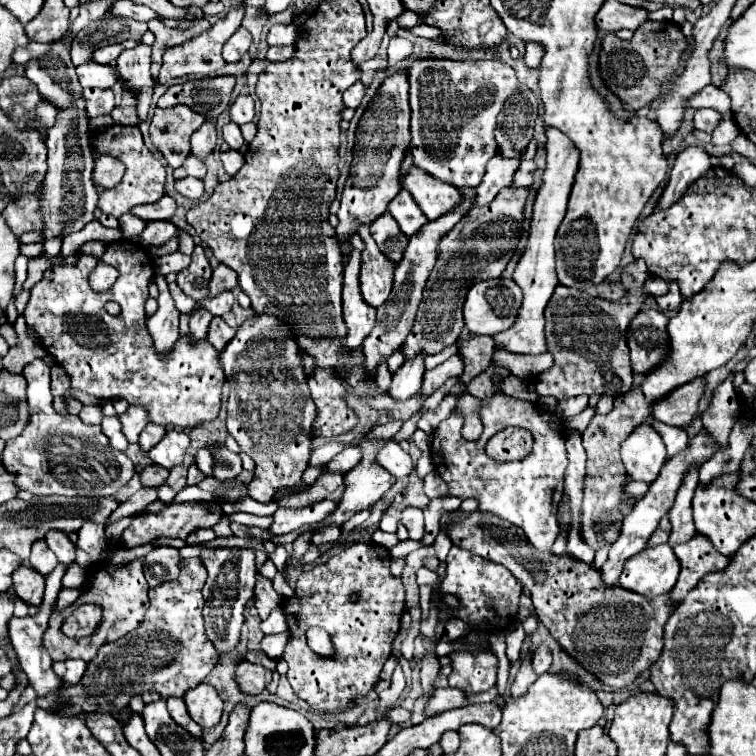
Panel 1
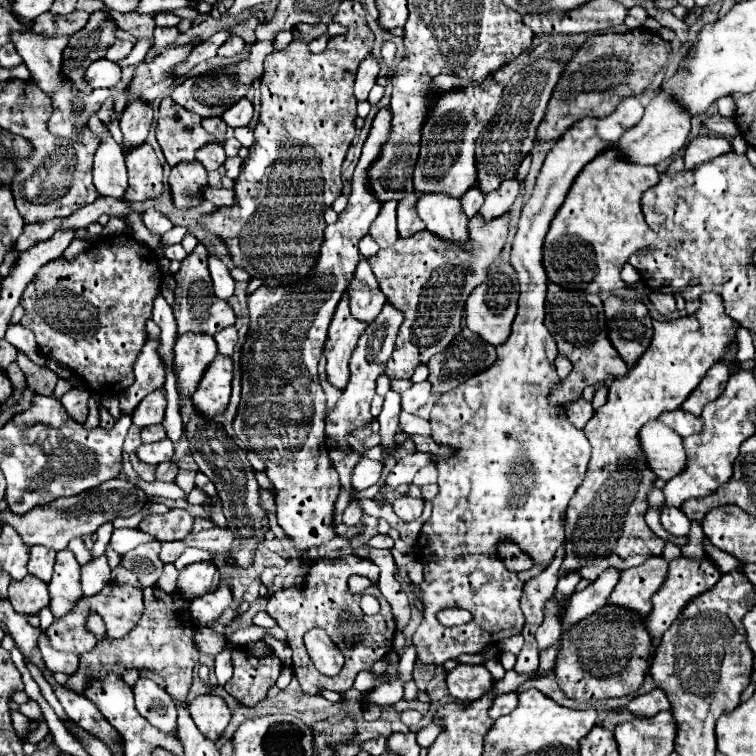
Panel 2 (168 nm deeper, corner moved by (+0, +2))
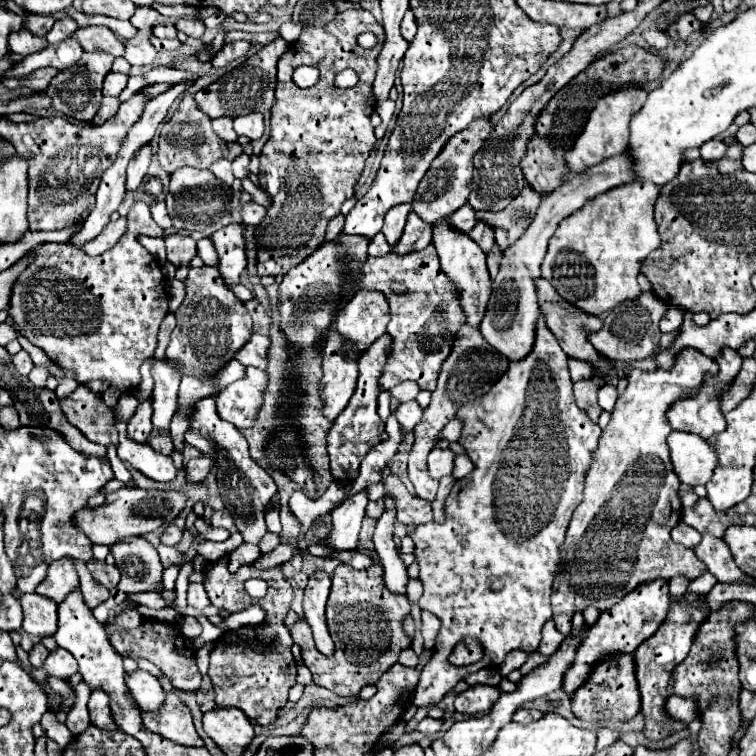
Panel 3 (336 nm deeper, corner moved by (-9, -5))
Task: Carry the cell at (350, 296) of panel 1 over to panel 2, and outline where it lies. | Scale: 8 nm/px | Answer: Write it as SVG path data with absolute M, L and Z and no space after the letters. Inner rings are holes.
M345 294L337 304L335 316L329 326L329 336L325 342L327 380L339 390L343 390L349 382L349 358L365 328L367 328L365 322L351 316L349 298Z

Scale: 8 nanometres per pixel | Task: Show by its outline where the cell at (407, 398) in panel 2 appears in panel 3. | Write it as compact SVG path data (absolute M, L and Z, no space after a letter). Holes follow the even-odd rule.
M406 401L406 403L400 403L400 407L394 411L394 417L400 421L402 433L412 431L414 425L420 423L422 411L424 411L424 409L418 405L418 401Z

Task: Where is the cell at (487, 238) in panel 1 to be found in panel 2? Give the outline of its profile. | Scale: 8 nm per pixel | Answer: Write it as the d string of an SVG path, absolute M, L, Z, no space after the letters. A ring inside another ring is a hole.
M509 214L489 222L485 222L481 216L473 216L469 220L467 244L449 244L423 230L411 238L399 238L391 248L379 250L369 258L371 270L379 280L387 302L405 316L391 360L385 364L385 376L411 378L419 364L427 364L433 354L443 352L461 332L465 300L473 288L487 278L489 266L499 260L507 238L507 228Z

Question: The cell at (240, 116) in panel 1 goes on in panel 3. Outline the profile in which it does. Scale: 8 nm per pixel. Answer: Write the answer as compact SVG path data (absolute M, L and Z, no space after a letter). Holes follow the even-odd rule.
M248 113L248 115L234 117L234 131L238 135L246 135L248 139L260 139L264 131L262 113Z

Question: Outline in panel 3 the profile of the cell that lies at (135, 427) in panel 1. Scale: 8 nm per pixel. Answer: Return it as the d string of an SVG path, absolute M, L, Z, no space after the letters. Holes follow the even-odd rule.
M154 363L152 377L156 381L154 385L154 415L152 423L158 429L168 429L168 423L172 419L172 411L176 411L176 395L178 395L178 383L180 375L172 371L166 363Z

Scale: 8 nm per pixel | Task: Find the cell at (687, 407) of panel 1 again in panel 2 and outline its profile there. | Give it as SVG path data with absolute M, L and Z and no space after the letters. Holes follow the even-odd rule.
M719 362L719 364L713 364L709 370L707 370L707 376L701 380L701 384L691 392L691 396L683 402L683 410L685 412L691 412L693 416L699 416L703 406L715 398L719 398L723 394L723 388L731 376L731 368L735 366L737 362Z

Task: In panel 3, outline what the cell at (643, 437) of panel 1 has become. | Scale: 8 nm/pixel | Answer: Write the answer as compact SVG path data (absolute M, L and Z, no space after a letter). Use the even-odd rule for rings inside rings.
M672 431L666 439L674 473L680 483L696 487L706 485L716 467L716 455L708 443L692 433Z

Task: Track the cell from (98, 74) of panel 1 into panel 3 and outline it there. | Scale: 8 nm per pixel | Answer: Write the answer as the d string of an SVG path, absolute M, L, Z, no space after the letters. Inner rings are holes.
M108 73L104 79L104 87L102 87L102 95L110 95L110 97L118 97L122 93L122 89L126 87L128 75L122 73Z

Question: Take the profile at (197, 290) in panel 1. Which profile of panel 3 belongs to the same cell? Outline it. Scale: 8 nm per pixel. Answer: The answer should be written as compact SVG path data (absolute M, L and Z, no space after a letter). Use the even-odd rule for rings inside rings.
M204 265L200 269L190 269L184 285L186 297L174 313L178 323L166 349L166 357L180 361L182 373L204 377L208 371L216 371L216 367L232 359L234 353L250 339L252 317L248 315L244 303L228 287L224 287L216 267Z

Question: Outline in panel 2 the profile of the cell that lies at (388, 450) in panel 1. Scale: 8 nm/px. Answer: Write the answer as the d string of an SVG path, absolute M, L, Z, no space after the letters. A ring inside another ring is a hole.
M363 456L351 472L351 490L361 492L361 490L377 484L381 478L381 472L383 472L383 466L379 460L371 460L371 458Z

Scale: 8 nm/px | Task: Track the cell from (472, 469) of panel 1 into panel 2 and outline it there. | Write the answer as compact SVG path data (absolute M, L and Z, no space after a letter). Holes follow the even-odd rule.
M635 96L621 100L613 114L595 118L583 116L577 124L573 124L549 150L543 168L537 176L535 190L525 204L519 220L519 230L515 234L513 250L511 250L511 264L515 266L521 282L521 296L519 296L519 310L513 322L513 332L505 344L497 346L497 360L491 368L481 374L471 376L467 382L459 384L455 390L443 394L433 410L431 410L431 428L433 440L445 446L455 448L455 454L445 460L437 460L439 468L439 492L433 498L433 514L423 524L417 544L415 556L423 562L423 582L419 584L421 602L425 606L423 622L419 624L417 632L413 634L413 644L417 648L417 662L419 664L433 664L441 666L449 658L457 658L461 654L477 654L481 648L489 646L490 642L498 643L504 638L521 634L525 616L519 608L519 600L523 594L525 582L519 576L505 568L499 560L497 544L501 540L511 540L519 544L519 548L531 556L531 560L539 566L549 566L557 548L565 542L563 532L563 512L581 486L587 462L591 458L591 444L585 432L573 426L567 420L567 414L561 406L549 404L549 390L559 386L559 376L555 372L555 358L557 346L543 324L545 320L545 294L547 294L547 274L543 270L543 240L549 230L553 216L557 214L559 206L563 204L575 176L581 172L589 160L605 152L617 138L627 130L633 128L643 116L643 106ZM443 608L465 608L473 614L473 620L465 626L445 628L437 622L437 612Z

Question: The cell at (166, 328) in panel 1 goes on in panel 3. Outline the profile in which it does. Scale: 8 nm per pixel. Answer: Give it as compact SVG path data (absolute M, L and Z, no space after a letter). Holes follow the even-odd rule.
M152 399L140 401L134 415L128 421L128 435L140 443L146 441L148 433L152 431Z

